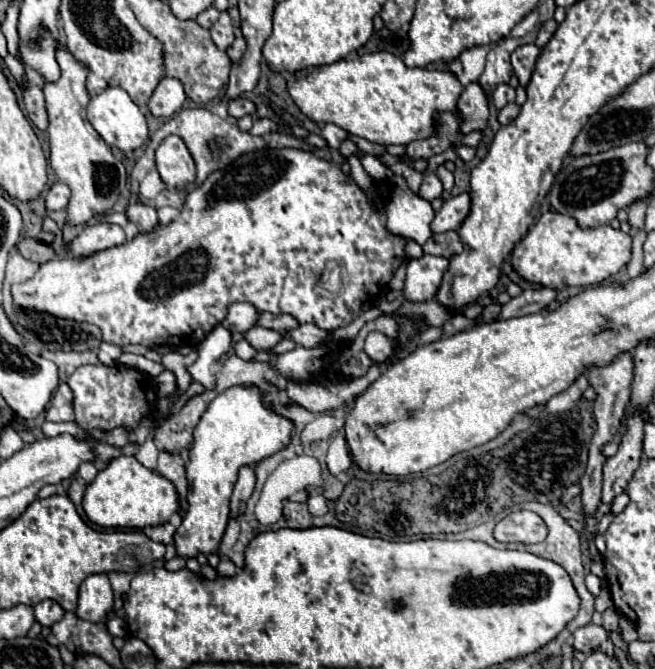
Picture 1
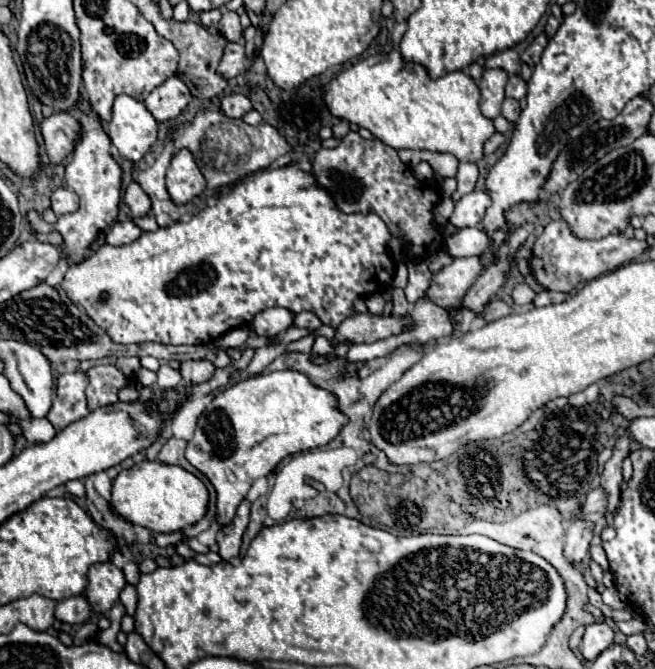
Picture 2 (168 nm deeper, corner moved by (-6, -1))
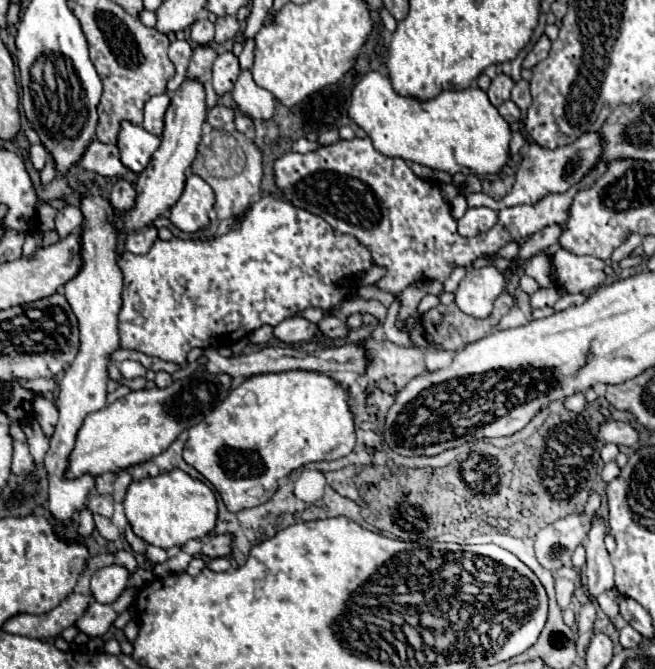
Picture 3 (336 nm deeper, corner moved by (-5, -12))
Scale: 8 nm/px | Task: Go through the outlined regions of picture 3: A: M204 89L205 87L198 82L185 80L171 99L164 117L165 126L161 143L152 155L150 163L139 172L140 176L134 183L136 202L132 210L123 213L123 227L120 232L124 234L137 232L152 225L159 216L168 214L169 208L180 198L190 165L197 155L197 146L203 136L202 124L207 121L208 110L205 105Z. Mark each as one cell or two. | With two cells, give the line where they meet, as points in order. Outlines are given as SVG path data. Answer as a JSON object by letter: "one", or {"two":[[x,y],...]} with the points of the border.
{"A":"one"}

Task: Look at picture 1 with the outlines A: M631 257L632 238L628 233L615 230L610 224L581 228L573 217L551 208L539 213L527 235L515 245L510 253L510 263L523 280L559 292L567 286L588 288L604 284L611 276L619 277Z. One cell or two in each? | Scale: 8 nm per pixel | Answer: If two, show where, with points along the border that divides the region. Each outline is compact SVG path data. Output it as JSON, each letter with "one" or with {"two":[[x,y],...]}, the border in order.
{"A":"one"}

